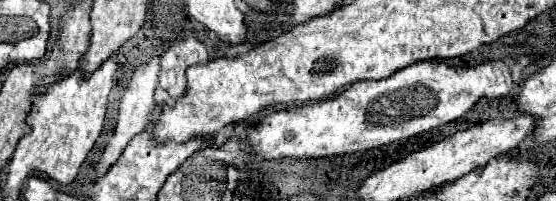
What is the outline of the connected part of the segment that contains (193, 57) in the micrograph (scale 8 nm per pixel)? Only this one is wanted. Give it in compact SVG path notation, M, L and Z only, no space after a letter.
M187 37L183 41L177 41L173 47L165 51L161 57L161 71L159 71L159 85L173 97L183 97L187 91L187 79L185 69L191 65L207 63L209 55L201 41L195 37Z

